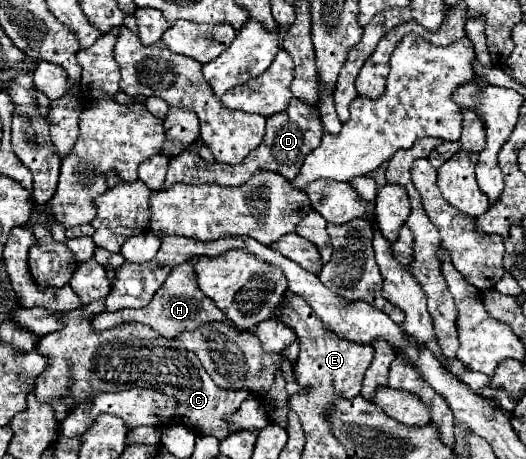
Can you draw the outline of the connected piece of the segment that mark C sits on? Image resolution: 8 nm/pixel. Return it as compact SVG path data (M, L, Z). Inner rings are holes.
M103 300L91 302L83 310L77 308L71 312L63 312L61 314L63 328L59 332L51 332L37 340L35 350L47 360L45 370L39 374L39 380L35 382L35 396L41 402L51 404L51 400L63 398L65 394L69 394L73 398L71 410L75 410L77 406L87 404L87 392L115 392L117 388L129 388L129 386L159 386L159 390L163 394L173 396L177 400L175 414L171 416L173 424L181 424L195 434L209 434L215 438L229 436L231 430L227 424L227 416L231 416L231 412L235 412L235 408L239 408L241 402L247 400L247 396L249 396L247 390L223 390L223 388L215 386L215 382L209 378L209 374L205 372L205 368L201 366L201 362L197 360L197 356L193 352L183 348L183 344L179 344L179 340L167 340L167 338L159 336L155 330L147 328L145 324L131 322L131 324L115 326L111 330L95 332L91 328L91 316L95 316L99 312L103 312Z

